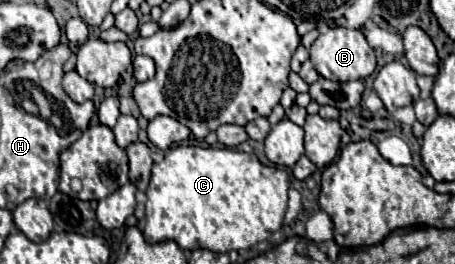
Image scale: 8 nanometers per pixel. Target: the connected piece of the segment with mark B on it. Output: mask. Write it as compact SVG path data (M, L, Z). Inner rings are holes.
M330 28L326 34L320 34L310 46L310 62L316 66L322 78L338 82L362 80L376 70L376 54L368 46L364 34L360 30L348 30L348 28Z

